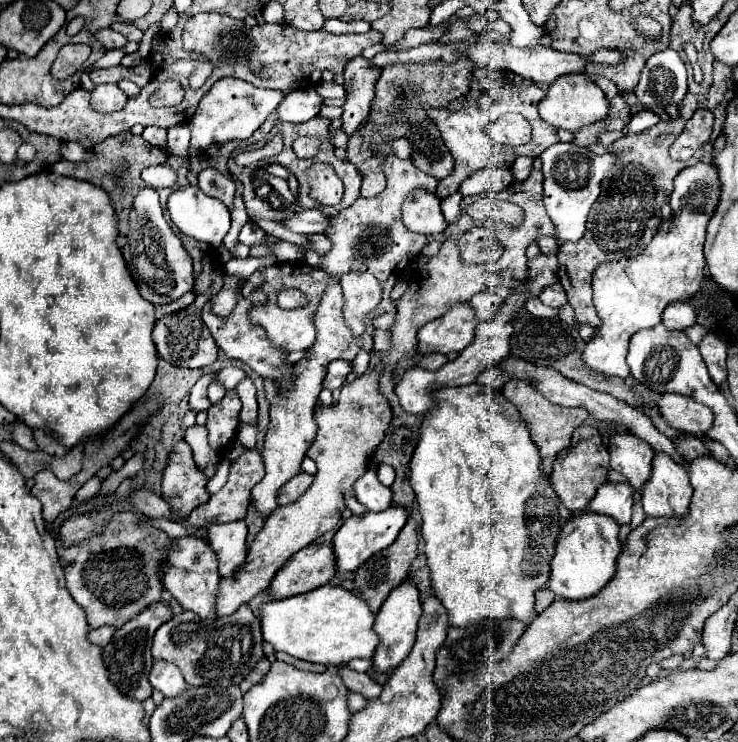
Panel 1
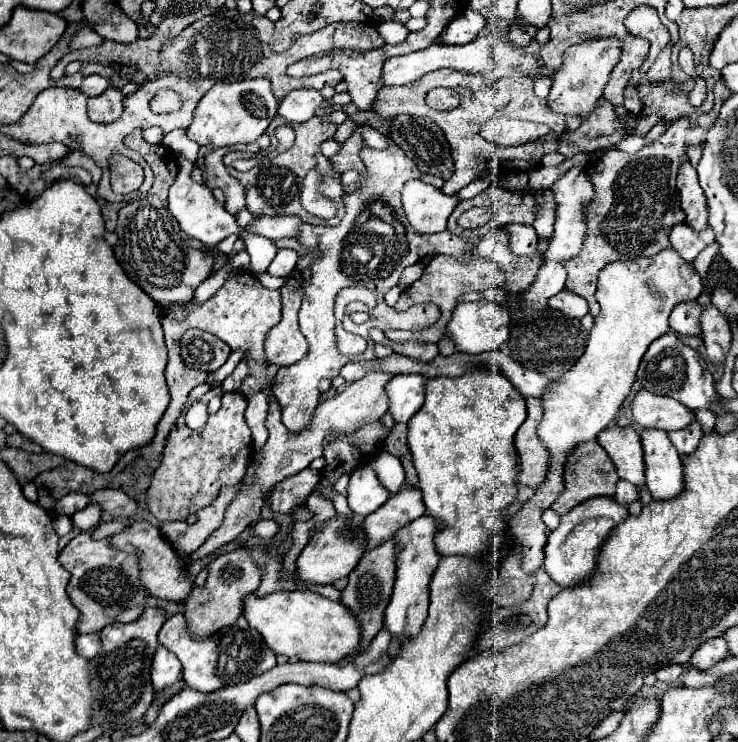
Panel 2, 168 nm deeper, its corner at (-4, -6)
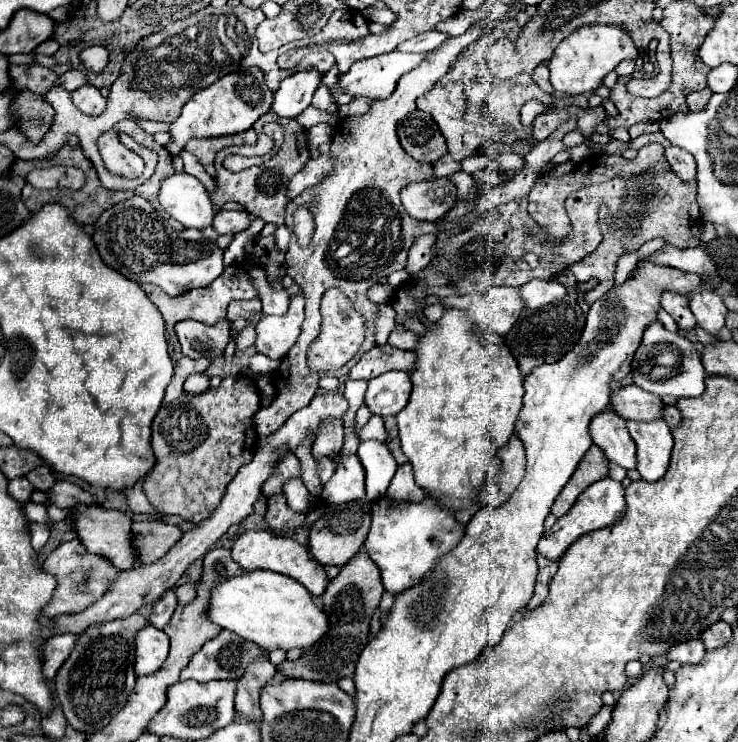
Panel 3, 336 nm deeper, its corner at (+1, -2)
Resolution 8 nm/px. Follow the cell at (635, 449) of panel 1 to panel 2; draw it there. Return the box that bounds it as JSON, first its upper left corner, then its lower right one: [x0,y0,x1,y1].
[596,425,644,485]

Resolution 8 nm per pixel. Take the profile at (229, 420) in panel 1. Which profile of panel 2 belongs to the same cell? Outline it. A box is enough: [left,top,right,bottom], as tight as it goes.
[146,393,254,521]

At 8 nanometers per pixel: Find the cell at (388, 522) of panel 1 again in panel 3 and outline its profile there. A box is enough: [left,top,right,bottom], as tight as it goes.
[385,463,425,503]

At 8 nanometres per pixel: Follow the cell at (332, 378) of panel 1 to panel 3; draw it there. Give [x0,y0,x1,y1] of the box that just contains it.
[349,345,417,379]

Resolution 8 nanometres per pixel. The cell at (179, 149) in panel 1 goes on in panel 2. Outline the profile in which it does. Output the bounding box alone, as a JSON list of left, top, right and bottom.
[168,157,240,247]

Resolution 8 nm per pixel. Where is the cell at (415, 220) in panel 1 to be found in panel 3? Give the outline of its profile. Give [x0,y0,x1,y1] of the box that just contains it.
[401,179,457,223]

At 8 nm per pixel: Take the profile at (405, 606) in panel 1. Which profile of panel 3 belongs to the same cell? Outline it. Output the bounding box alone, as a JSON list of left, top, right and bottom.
[363,497,465,595]

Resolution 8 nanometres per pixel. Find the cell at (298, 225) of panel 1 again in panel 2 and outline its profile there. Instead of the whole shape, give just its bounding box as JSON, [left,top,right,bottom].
[244,215,302,239]

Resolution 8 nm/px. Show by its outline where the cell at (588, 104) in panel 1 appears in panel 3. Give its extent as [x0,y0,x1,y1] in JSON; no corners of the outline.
[549,25,637,95]

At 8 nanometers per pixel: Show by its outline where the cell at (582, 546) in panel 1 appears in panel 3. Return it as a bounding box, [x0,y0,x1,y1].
[539,477,625,561]

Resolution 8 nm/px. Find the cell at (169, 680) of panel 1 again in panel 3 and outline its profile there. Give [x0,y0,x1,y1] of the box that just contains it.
[135,625,169,675]

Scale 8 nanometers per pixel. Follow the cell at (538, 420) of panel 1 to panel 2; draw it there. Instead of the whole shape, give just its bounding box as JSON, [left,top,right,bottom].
[514,397,550,503]

